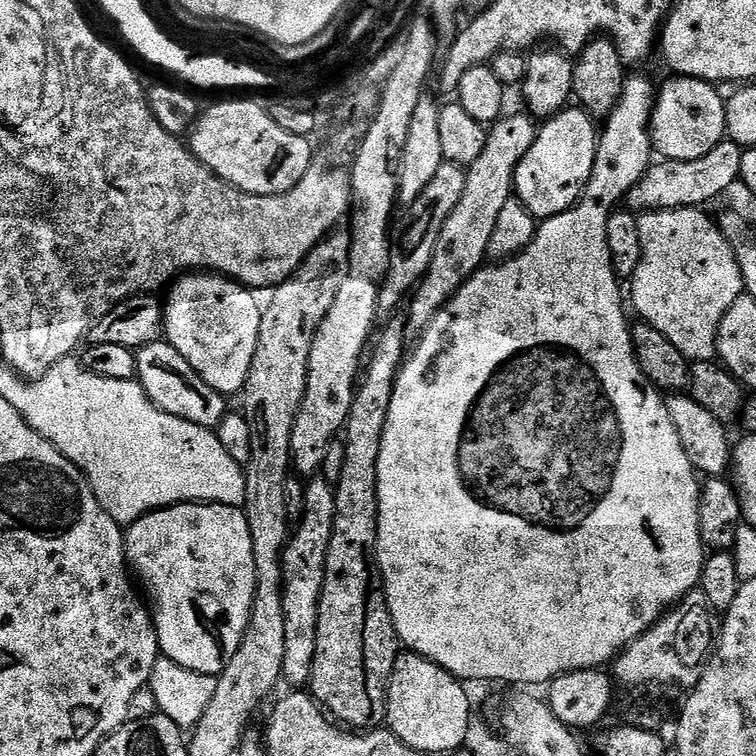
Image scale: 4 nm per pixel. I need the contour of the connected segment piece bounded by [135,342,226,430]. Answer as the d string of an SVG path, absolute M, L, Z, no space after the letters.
M167 343L147 344L136 352L135 379L144 387L148 399L166 414L177 416L209 430L215 429L226 415L225 397L213 388L205 388L196 382L191 384L186 377L180 376L178 369L172 368L172 360L174 361L174 353Z

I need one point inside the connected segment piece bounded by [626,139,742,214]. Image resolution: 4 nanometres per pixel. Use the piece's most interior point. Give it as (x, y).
(672, 184)

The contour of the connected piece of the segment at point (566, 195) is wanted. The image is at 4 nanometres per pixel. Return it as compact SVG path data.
M568 106L556 116L549 119L536 134L536 141L530 146L530 150L521 158L520 165L516 168L514 181L514 196L529 215L537 221L543 222L570 210L576 205L584 187L588 185L590 174L594 170L596 161L596 145L598 143L598 130L595 129L593 117L589 116L579 106Z

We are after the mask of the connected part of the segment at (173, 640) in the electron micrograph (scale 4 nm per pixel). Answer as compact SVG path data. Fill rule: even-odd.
M173 506L149 512L127 525L124 554L131 575L140 579L152 599L150 615L163 659L203 676L219 676L242 642L256 593L250 526L243 511L223 506Z

